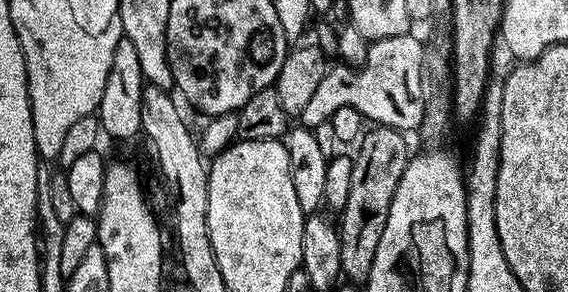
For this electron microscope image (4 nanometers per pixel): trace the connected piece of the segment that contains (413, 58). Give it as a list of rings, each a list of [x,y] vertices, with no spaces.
[[[409,33],[398,37],[375,40],[369,46],[366,61],[357,67],[352,65],[329,66],[327,73],[322,77],[322,85],[318,85],[314,97],[310,97],[306,109],[302,109],[302,113],[298,116],[299,122],[303,126],[320,129],[323,123],[325,126],[331,120],[334,109],[353,107],[358,109],[358,113],[363,115],[365,120],[371,121],[373,124],[392,127],[394,130],[403,133],[415,132],[422,121],[422,109],[424,108],[424,98],[422,97],[424,45],[419,38],[416,40],[414,35]]]

